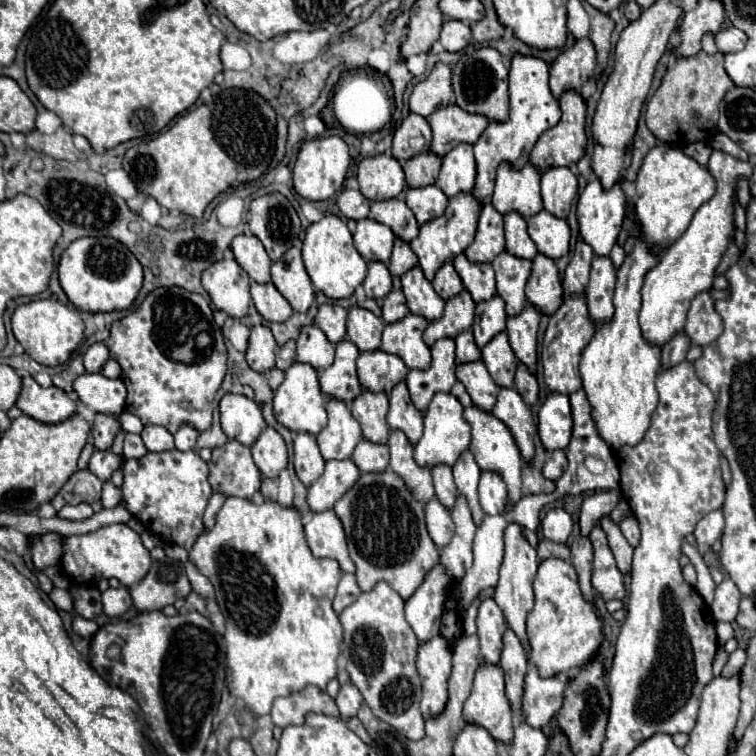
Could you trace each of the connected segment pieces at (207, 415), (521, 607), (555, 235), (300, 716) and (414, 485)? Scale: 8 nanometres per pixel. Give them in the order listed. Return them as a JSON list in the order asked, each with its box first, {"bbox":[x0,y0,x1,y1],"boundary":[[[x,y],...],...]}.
[{"bbox":[105,286,227,434],"boundary":[[[179,286],[155,288],[129,316],[111,324],[105,344],[111,352],[111,358],[123,368],[121,380],[129,392],[125,410],[135,414],[145,426],[159,424],[171,434],[175,434],[181,424],[191,424],[199,432],[211,426],[213,398],[227,372],[227,350],[221,328],[213,320],[213,310],[201,294],[187,292]]]},{"bbox":[495,522,539,650],"boundary":[[[517,522],[509,524],[505,528],[505,556],[503,556],[503,564],[501,564],[501,570],[499,570],[499,582],[495,586],[495,602],[503,610],[507,624],[521,638],[525,650],[529,650],[527,636],[525,636],[525,618],[527,618],[529,610],[533,608],[533,598],[535,598],[533,578],[537,574],[537,568],[539,568],[539,560],[537,560],[535,548],[523,536],[523,526],[517,524]]]},{"bbox":[527,210,571,260],"boundary":[[[541,210],[539,214],[527,220],[527,226],[529,226],[529,236],[541,254],[557,260],[569,252],[571,230],[567,220],[557,218],[547,210]]]},{"bbox":[271,686,339,726],"boundary":[[[305,686],[303,690],[277,698],[273,702],[271,718],[275,726],[301,726],[305,724],[307,714],[325,714],[325,716],[335,716],[339,718],[339,708],[335,700],[321,688],[317,686]]]},{"bbox":[389,430,435,502],"boundary":[[[391,430],[389,434],[389,450],[391,450],[391,468],[405,480],[409,490],[419,502],[427,502],[435,496],[431,470],[427,466],[419,466],[413,458],[413,444],[401,430]]]}]

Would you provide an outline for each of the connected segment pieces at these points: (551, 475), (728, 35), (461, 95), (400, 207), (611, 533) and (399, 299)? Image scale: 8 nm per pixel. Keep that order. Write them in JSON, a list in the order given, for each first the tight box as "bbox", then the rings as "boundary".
[{"bbox":[543,450,567,482],"boundary":[[[553,450],[553,452],[547,456],[547,460],[545,460],[543,476],[555,482],[555,480],[559,480],[561,474],[565,472],[565,466],[567,466],[565,452],[563,452],[563,450]]]},{"bbox":[715,26,747,54],"boundary":[[[731,26],[727,30],[721,30],[715,36],[715,44],[717,44],[719,52],[723,52],[723,54],[727,54],[727,52],[739,52],[747,44],[747,34],[743,30]]]},{"bbox":[453,46,509,120],"boundary":[[[469,46],[461,52],[457,64],[453,64],[453,90],[455,102],[475,114],[485,114],[489,120],[505,120],[509,112],[509,94],[507,94],[507,62],[505,58],[489,46]]]},{"bbox":[369,198,419,242],"boundary":[[[397,198],[371,202],[369,218],[387,224],[393,230],[393,234],[403,238],[405,242],[411,242],[419,232],[419,224],[417,224],[413,212],[409,210],[409,206],[403,200],[397,200]]]},{"bbox":[601,516,633,574],"boundary":[[[607,516],[601,520],[601,528],[607,534],[609,540],[609,548],[617,560],[617,568],[621,570],[621,574],[629,574],[631,572],[631,562],[633,562],[633,548],[629,546],[629,542],[625,540],[625,536],[621,534],[619,526],[613,524]]]},{"bbox":[383,288,409,322],"boundary":[[[393,288],[385,298],[383,298],[383,320],[385,322],[397,322],[397,318],[403,318],[405,314],[409,314],[407,302],[403,292],[397,288]]]}]

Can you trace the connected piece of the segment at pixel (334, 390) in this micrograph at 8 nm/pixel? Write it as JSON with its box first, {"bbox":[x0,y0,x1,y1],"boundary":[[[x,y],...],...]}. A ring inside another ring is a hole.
{"bbox":[319,340,361,402],"boundary":[[[341,340],[337,344],[335,362],[319,372],[321,390],[329,396],[341,398],[343,402],[351,402],[357,394],[361,394],[361,384],[355,372],[355,360],[359,356],[359,348],[351,340]]]}

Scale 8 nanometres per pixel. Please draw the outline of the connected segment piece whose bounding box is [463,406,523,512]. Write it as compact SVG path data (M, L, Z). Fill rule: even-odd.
M477 406L465 408L463 416L471 424L471 446L469 446L469 450L473 452L481 470L493 470L493 472L501 474L503 482L507 484L507 494L509 494L509 502L507 502L505 510L511 512L513 506L521 500L521 466L523 466L523 456L515 444L515 438L513 438L511 430L507 428L505 422L501 422L499 418L495 418L493 414L489 414Z

